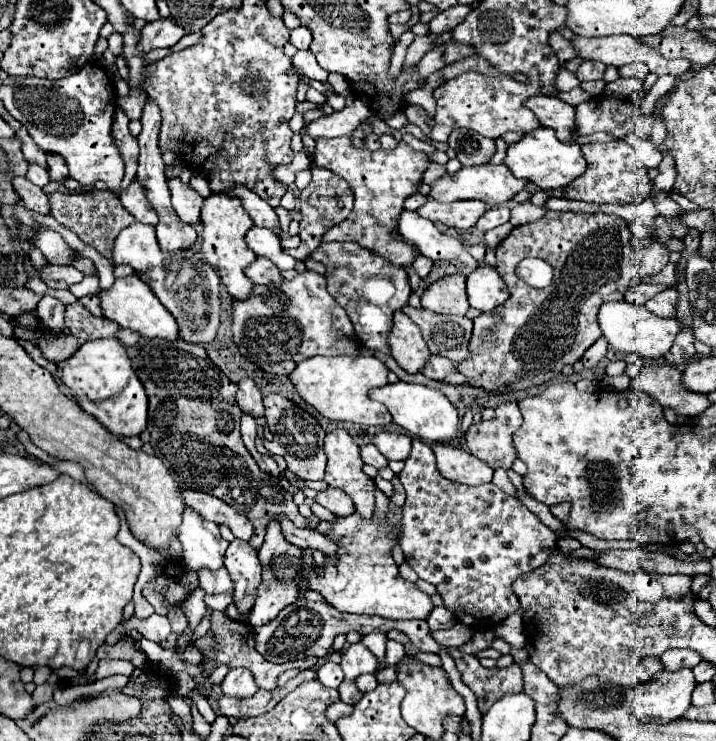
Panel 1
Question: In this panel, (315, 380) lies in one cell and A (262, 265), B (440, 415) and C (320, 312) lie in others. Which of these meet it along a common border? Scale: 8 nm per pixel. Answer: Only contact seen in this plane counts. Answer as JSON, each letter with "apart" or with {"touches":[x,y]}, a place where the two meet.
{"A":"apart","B":{"touches":[378,401]},"C":{"touches":[326,355]}}

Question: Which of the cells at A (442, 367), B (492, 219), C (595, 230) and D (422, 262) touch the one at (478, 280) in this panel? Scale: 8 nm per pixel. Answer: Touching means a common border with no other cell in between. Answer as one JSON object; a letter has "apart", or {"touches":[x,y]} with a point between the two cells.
{"A":"apart","B":"apart","C":{"touches":[507,289]},"D":"apart"}

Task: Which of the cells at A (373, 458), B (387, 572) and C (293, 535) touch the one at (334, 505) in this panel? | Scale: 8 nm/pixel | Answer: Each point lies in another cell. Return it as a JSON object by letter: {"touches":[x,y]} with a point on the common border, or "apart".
{"A":"apart","B":{"touches":[346,515]},"C":"apart"}

